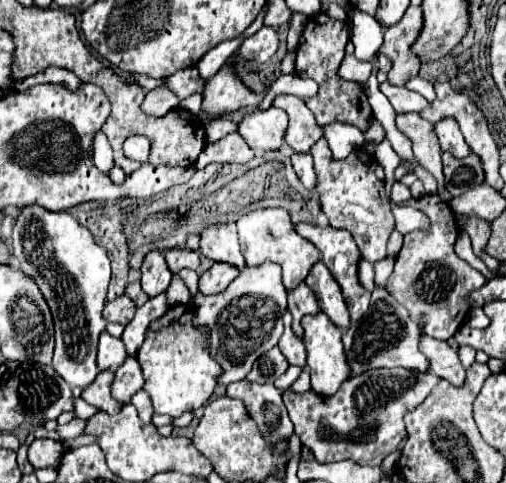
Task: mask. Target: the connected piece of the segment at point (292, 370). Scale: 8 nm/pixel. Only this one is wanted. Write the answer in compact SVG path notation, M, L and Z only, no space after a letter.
M290 366L290 368L288 368L288 370L286 370L286 372L284 372L276 382L274 382L274 386L276 386L278 390L282 390L282 392L284 392L284 390L288 390L288 386L298 378L298 374L300 374L300 372L302 372L302 368L300 368L300 366Z

